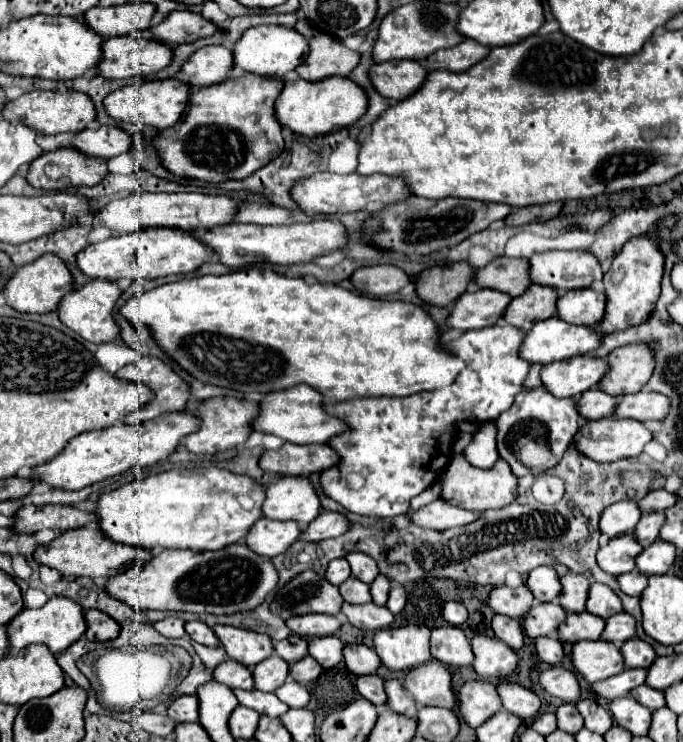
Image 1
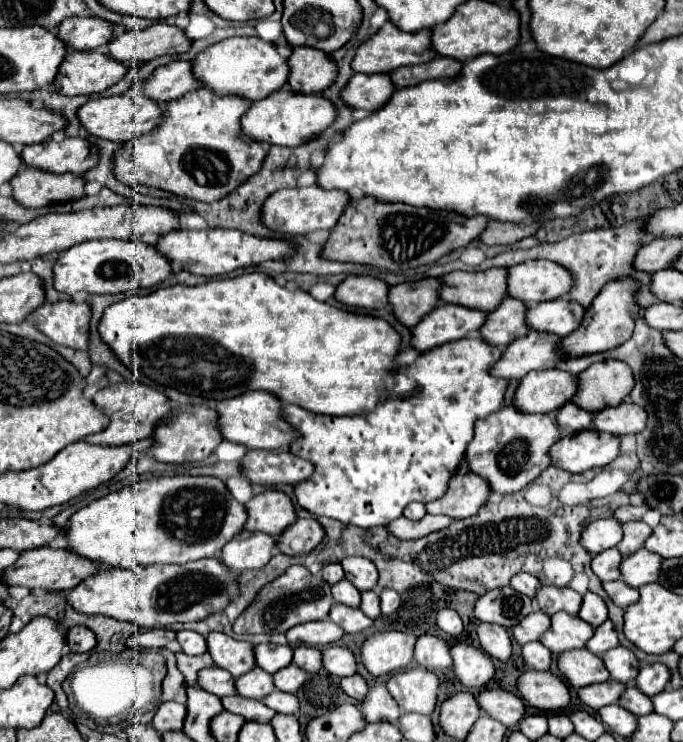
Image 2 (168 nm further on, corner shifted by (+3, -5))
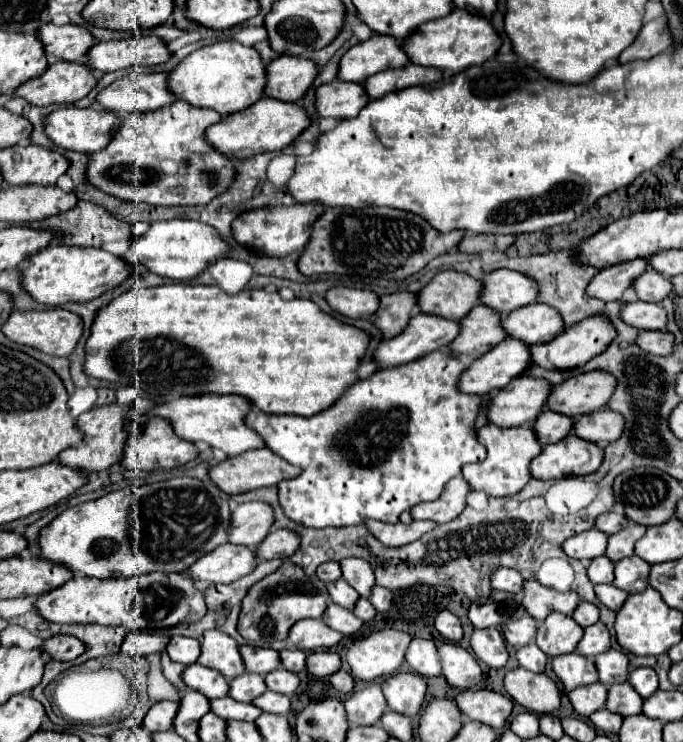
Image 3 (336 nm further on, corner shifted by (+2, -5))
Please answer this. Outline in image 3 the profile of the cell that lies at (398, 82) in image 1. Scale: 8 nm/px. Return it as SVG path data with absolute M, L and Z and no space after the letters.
M333 80L329 84L321 84L315 90L315 110L319 118L355 118L359 110L369 102L361 84Z

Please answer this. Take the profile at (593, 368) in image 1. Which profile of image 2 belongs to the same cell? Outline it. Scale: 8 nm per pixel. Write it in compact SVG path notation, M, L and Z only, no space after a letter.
M536 370L520 380L514 404L526 412L556 412L578 390L578 378L564 370Z

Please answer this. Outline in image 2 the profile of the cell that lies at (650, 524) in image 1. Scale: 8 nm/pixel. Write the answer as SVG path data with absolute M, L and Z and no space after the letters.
M642 520L640 522L626 522L622 528L624 528L624 538L618 544L618 550L624 556L638 552L644 546L644 542L648 540L648 536L652 534L652 528Z

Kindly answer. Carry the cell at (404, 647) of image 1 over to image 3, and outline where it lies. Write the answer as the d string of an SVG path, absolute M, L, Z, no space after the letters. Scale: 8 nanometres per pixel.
M379 630L363 640L357 640L347 650L351 674L359 680L371 682L379 676L391 676L405 660L405 650L411 642L407 632Z

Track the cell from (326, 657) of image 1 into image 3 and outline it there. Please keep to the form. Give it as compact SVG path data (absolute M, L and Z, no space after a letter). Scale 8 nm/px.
M287 648L287 650L281 650L279 652L279 660L281 660L281 666L289 672L303 672L303 666L305 666L305 658L307 654L303 654L301 650L295 650L295 648Z

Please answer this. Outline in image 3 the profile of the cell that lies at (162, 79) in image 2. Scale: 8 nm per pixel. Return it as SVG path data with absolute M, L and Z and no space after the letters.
M139 72L115 80L113 84L105 86L95 98L95 102L99 102L105 110L117 116L159 110L173 100L175 96L167 92L167 74Z

